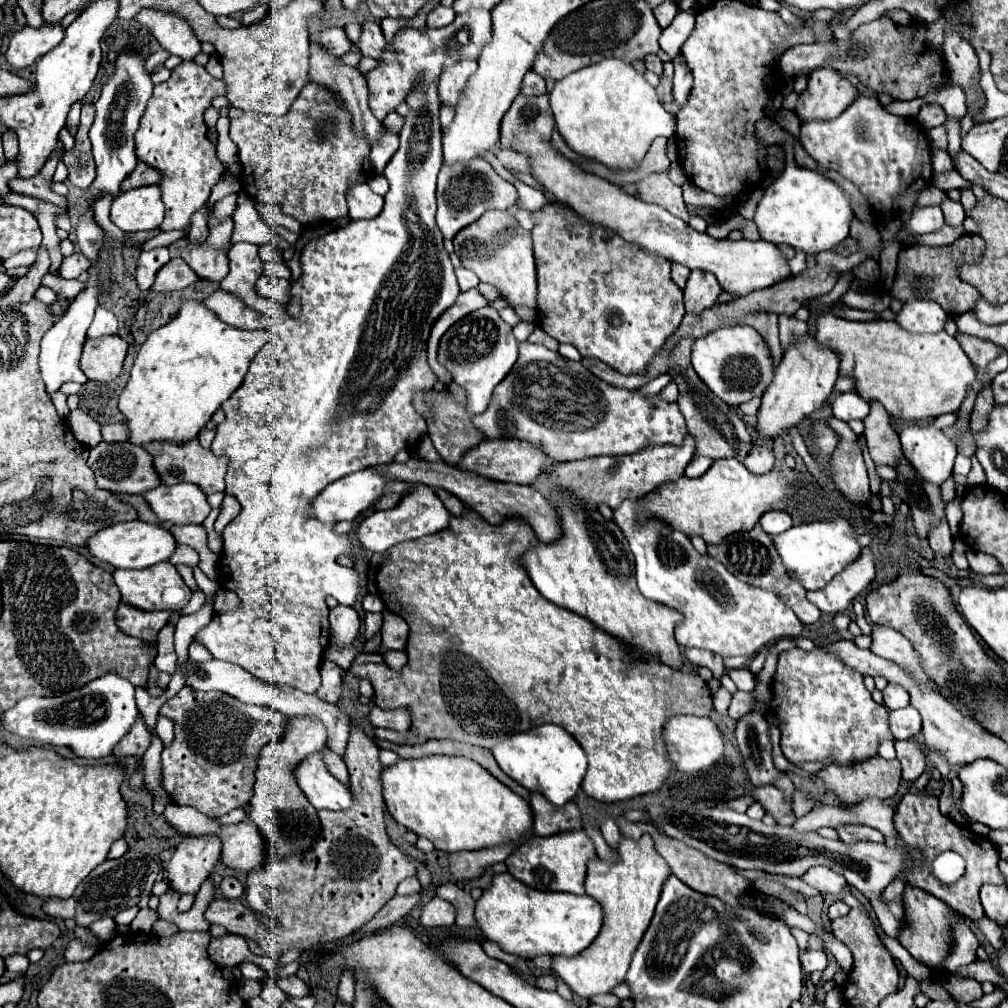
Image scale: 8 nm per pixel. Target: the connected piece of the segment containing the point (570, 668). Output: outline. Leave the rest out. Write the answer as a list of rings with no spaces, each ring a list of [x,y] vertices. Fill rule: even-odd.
[[[468,510],[462,518],[452,518],[450,526],[446,530],[438,532],[438,534],[432,534],[432,536],[420,538],[420,540],[400,542],[398,546],[392,546],[388,550],[390,558],[378,568],[376,586],[378,586],[378,594],[380,594],[382,602],[386,604],[386,608],[390,612],[400,614],[406,620],[406,624],[410,626],[410,638],[408,638],[408,646],[406,646],[408,664],[402,668],[402,674],[390,670],[386,664],[370,664],[370,662],[368,664],[352,664],[350,672],[354,672],[360,678],[370,678],[370,682],[374,686],[376,704],[380,708],[410,706],[410,710],[414,710],[414,728],[412,730],[424,734],[426,738],[450,738],[450,740],[468,742],[468,744],[482,746],[482,748],[492,748],[498,740],[504,740],[504,738],[508,738],[512,734],[518,734],[522,730],[530,730],[530,726],[534,728],[538,724],[550,722],[550,724],[558,724],[566,732],[570,732],[580,742],[580,746],[584,748],[584,752],[588,756],[588,772],[584,776],[582,790],[588,796],[592,796],[600,802],[620,802],[620,800],[630,800],[634,796],[658,792],[666,784],[666,780],[670,778],[670,774],[674,770],[674,764],[668,758],[666,742],[664,742],[664,736],[662,736],[664,724],[676,714],[710,716],[710,712],[712,712],[712,692],[710,692],[708,684],[698,674],[686,674],[682,670],[670,668],[664,662],[660,662],[658,656],[644,658],[632,646],[628,646],[626,642],[622,642],[622,640],[610,636],[608,632],[600,630],[598,626],[594,626],[584,616],[548,602],[534,588],[534,584],[528,580],[528,574],[522,570],[522,566],[519,566],[522,555],[537,542],[538,539],[534,536],[534,532],[526,526],[526,522],[522,522],[518,518],[510,518],[502,526],[492,526],[486,520],[482,520],[478,514]]]

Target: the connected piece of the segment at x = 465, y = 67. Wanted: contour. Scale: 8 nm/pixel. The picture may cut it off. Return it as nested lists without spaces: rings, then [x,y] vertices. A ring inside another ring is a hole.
[[[458,60],[452,66],[448,66],[440,74],[440,82],[438,82],[438,94],[440,94],[442,104],[456,106],[468,76],[474,74],[474,72],[476,72],[476,62],[474,60]]]

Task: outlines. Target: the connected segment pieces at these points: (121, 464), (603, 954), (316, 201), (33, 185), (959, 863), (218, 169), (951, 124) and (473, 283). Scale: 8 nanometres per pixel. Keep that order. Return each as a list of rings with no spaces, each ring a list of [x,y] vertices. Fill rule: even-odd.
[[[100,442],[96,448],[90,450],[88,466],[96,474],[96,484],[102,490],[108,490],[108,492],[144,494],[144,492],[160,486],[158,474],[154,474],[154,466],[152,466],[150,454],[144,448],[140,448],[140,446],[132,444],[132,442],[116,442],[116,444]]]
[[[622,838],[616,854],[620,858],[620,862],[616,864],[608,864],[596,858],[590,860],[588,866],[586,894],[596,898],[604,908],[604,926],[598,938],[574,958],[556,956],[552,960],[552,970],[570,986],[576,996],[584,1000],[612,992],[618,984],[626,980],[632,954],[636,952],[654,916],[662,882],[670,876],[666,860],[662,860],[662,856],[654,850],[654,842],[650,842],[650,838],[640,838],[638,842]]]
[[[314,82],[302,90],[300,98],[280,118],[244,112],[242,118],[232,120],[230,138],[238,146],[244,192],[256,202],[280,206],[284,214],[296,218],[302,226],[314,226],[348,216],[348,186],[366,182],[372,176],[372,164],[368,158],[370,144],[354,130],[352,114],[326,86]]]
[[[52,153],[48,162],[44,164],[44,168],[32,176],[32,178],[14,178],[10,180],[10,188],[12,192],[18,192],[18,194],[26,194],[26,196],[34,196],[34,198],[40,198],[40,200],[46,200],[46,202],[52,202],[60,208],[66,208],[68,202],[64,196],[58,196],[56,192],[52,192],[50,183],[52,182],[54,171],[59,160],[63,157],[64,153],[59,155]]]
[[[942,852],[932,864],[932,874],[944,884],[954,884],[964,876],[964,858],[956,852]]]
[[[184,60],[172,70],[170,80],[154,86],[136,134],[136,146],[138,158],[146,164],[152,164],[164,176],[160,188],[166,216],[160,224],[160,230],[188,230],[190,216],[208,202],[212,186],[222,176],[222,164],[216,158],[216,146],[212,146],[206,138],[208,128],[204,124],[204,112],[212,106],[216,96],[226,96],[226,82],[210,76],[206,68],[198,66],[194,60]]]
[[[948,118],[944,122],[946,130],[948,130],[948,154],[956,154],[960,150],[960,120]]]
[[[458,268],[456,270],[456,278],[458,278],[458,284],[460,284],[460,290],[470,290],[470,288],[476,288],[478,286],[478,276],[466,268]]]

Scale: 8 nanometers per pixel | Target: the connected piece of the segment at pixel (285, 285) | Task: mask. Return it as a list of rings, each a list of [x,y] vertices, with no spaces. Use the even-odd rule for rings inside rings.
[[[262,274],[256,282],[256,292],[264,298],[270,298],[278,304],[286,304],[290,300],[290,280],[280,280],[280,278],[272,278],[272,276],[266,276]]]

